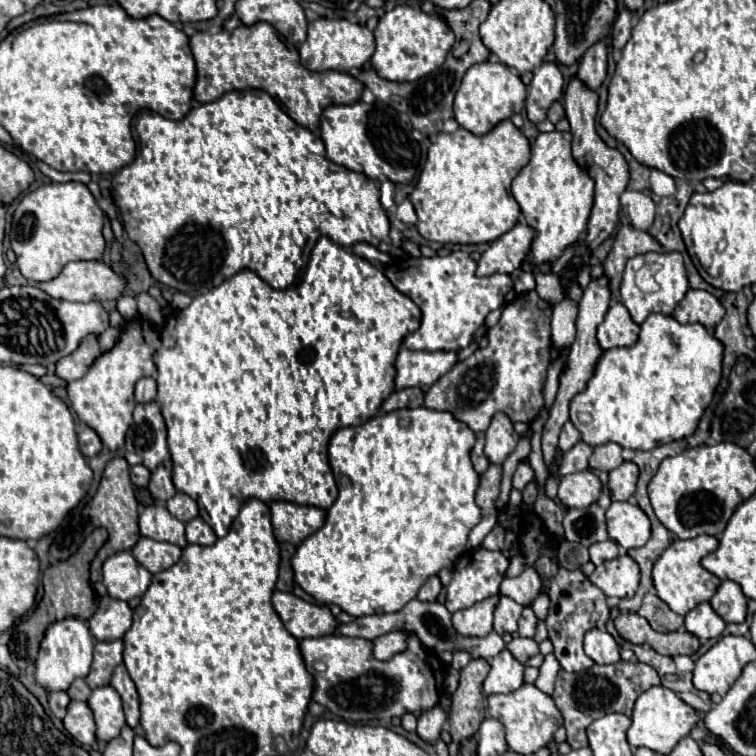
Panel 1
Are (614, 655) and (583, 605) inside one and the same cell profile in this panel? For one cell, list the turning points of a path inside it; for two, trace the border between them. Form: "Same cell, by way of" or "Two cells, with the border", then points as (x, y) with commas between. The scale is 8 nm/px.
Two cells, with the border (595, 664), (586, 655), (583, 648), (583, 640), (585, 634), (590, 629), (604, 627)

